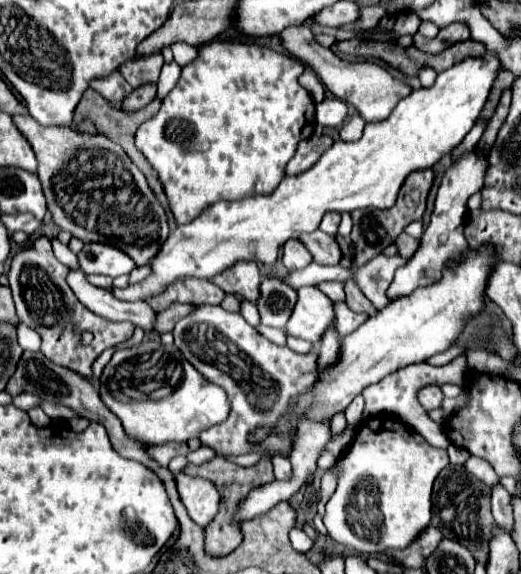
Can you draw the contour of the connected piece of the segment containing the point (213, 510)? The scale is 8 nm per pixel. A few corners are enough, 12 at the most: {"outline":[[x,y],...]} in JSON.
{"outline":[[176,475],[190,519],[200,527],[218,513],[218,489],[206,479]]}

